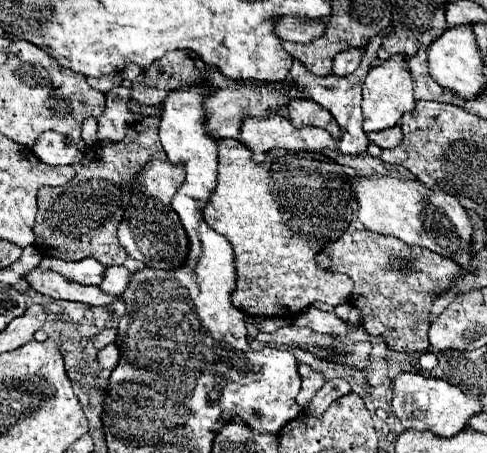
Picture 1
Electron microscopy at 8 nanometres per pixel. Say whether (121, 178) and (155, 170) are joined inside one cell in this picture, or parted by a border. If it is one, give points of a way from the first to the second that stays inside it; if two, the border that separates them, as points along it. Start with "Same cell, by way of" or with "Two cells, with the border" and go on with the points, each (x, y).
Two cells, with the border (117, 233), (120, 221), (131, 199), (130, 187), (133, 185), (134, 177), (151, 160), (166, 160), (167, 158)

